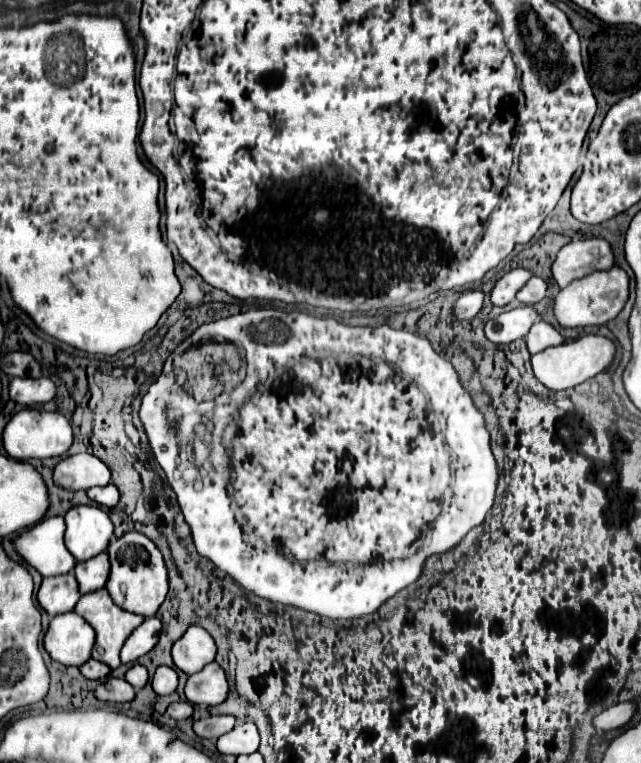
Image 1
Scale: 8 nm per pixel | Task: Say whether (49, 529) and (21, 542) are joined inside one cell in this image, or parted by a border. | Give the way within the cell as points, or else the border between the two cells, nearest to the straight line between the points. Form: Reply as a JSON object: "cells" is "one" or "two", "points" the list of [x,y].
{"cells":"one","points":[[44,537]]}

